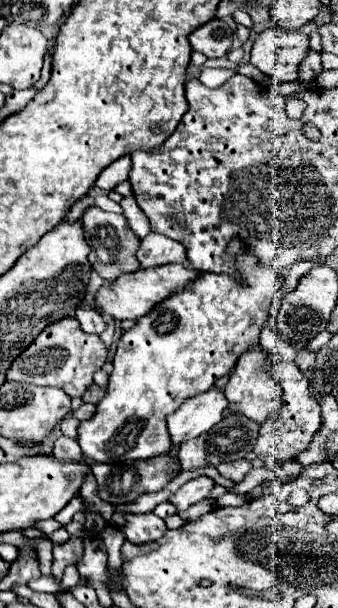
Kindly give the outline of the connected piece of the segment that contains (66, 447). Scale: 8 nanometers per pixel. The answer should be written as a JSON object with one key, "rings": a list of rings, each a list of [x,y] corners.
{"rings":[[[60,436],[54,444],[54,450],[52,454],[60,460],[60,462],[84,462],[90,466],[90,462],[82,456],[80,452],[80,446],[74,438],[66,438],[66,436]]]}

